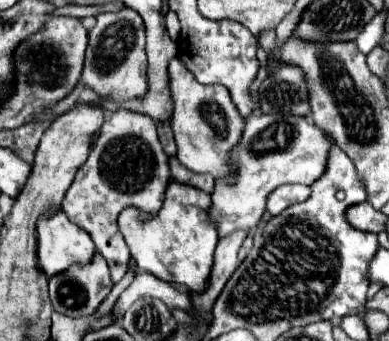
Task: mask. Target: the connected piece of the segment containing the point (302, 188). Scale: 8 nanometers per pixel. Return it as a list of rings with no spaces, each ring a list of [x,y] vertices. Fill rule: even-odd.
[[[282,185],[278,187],[276,191],[270,193],[270,199],[268,199],[268,211],[272,215],[278,215],[282,213],[284,209],[288,209],[290,205],[296,205],[296,203],[302,203],[310,197],[310,187],[308,185]]]

